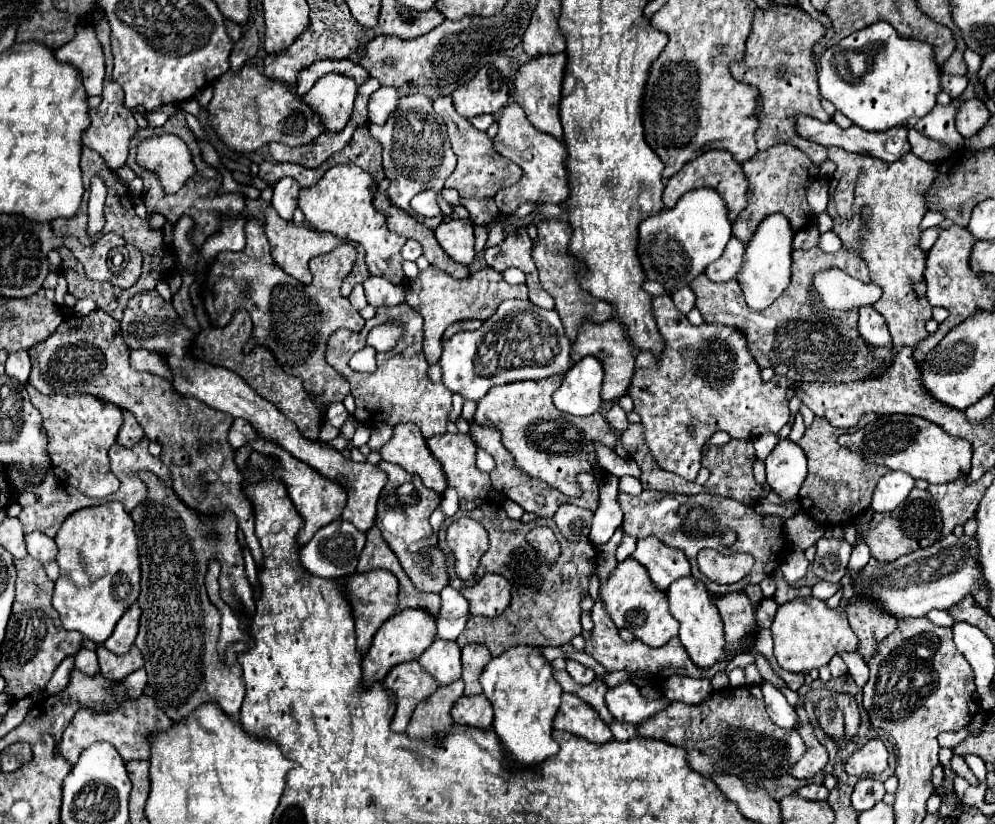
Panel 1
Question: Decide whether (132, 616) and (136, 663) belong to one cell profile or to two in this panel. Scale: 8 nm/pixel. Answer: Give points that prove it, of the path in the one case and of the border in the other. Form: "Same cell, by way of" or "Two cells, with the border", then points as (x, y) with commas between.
Two cells, with the border (103, 645), (108, 651), (116, 653), (116, 655), (126, 654), (135, 646)

